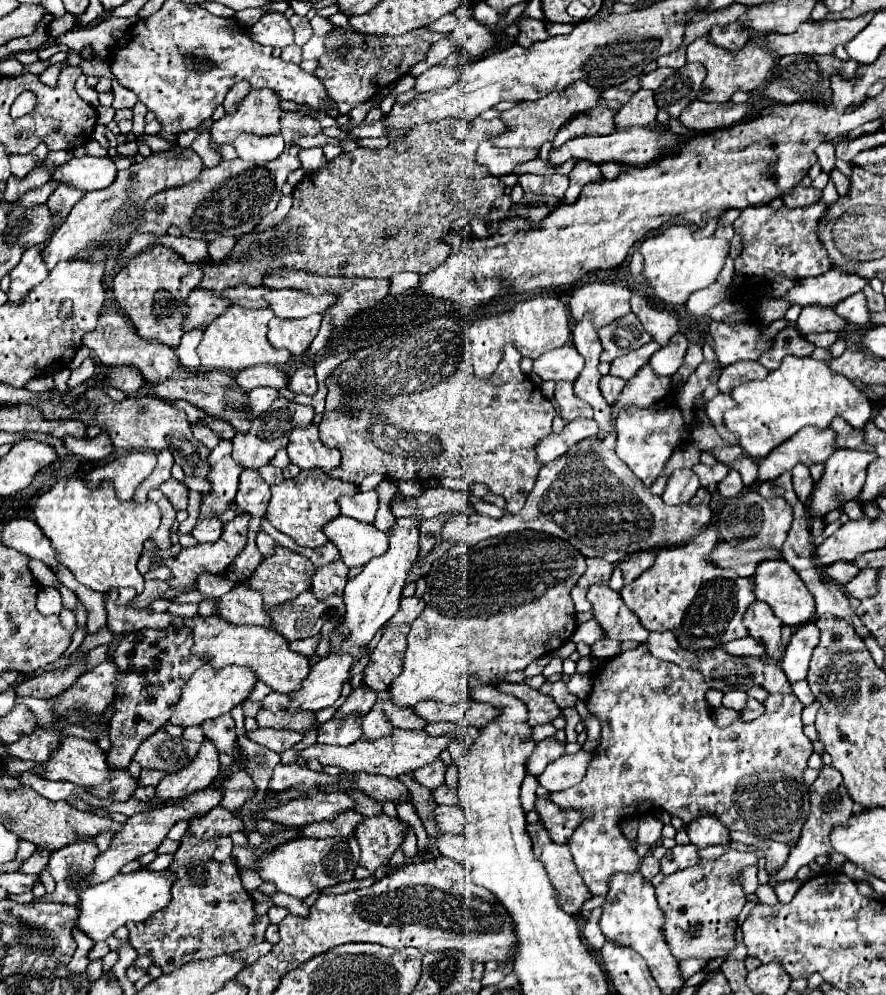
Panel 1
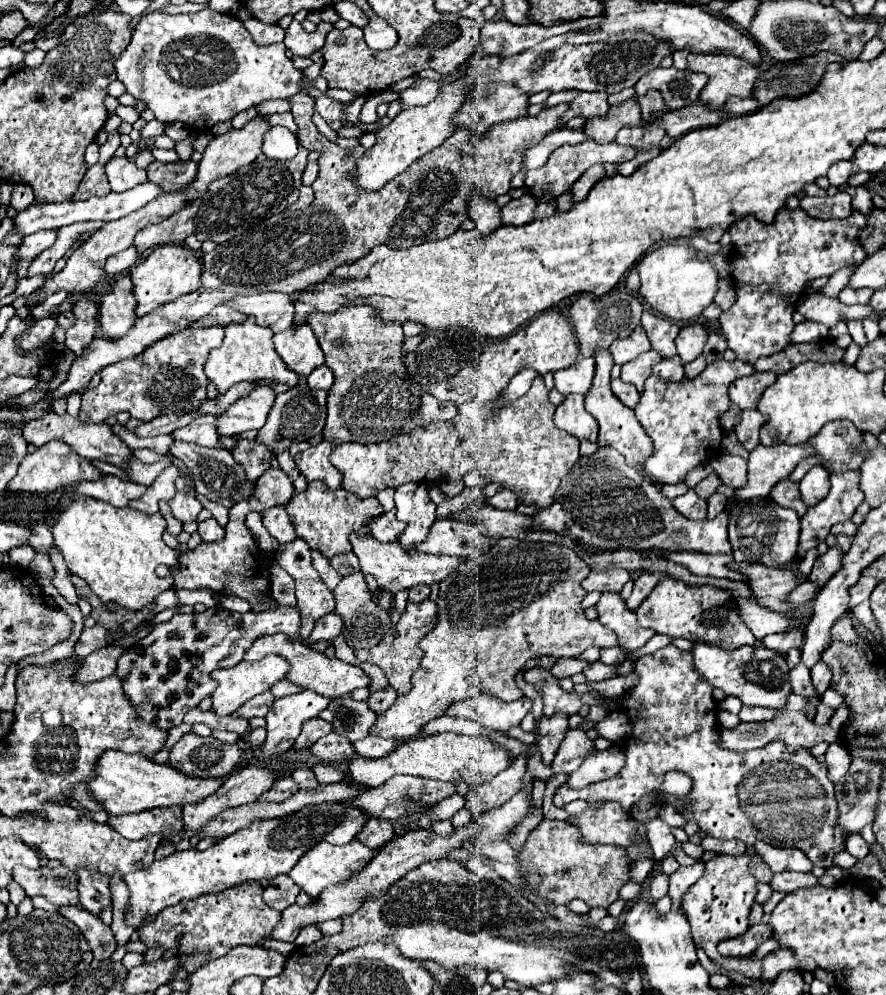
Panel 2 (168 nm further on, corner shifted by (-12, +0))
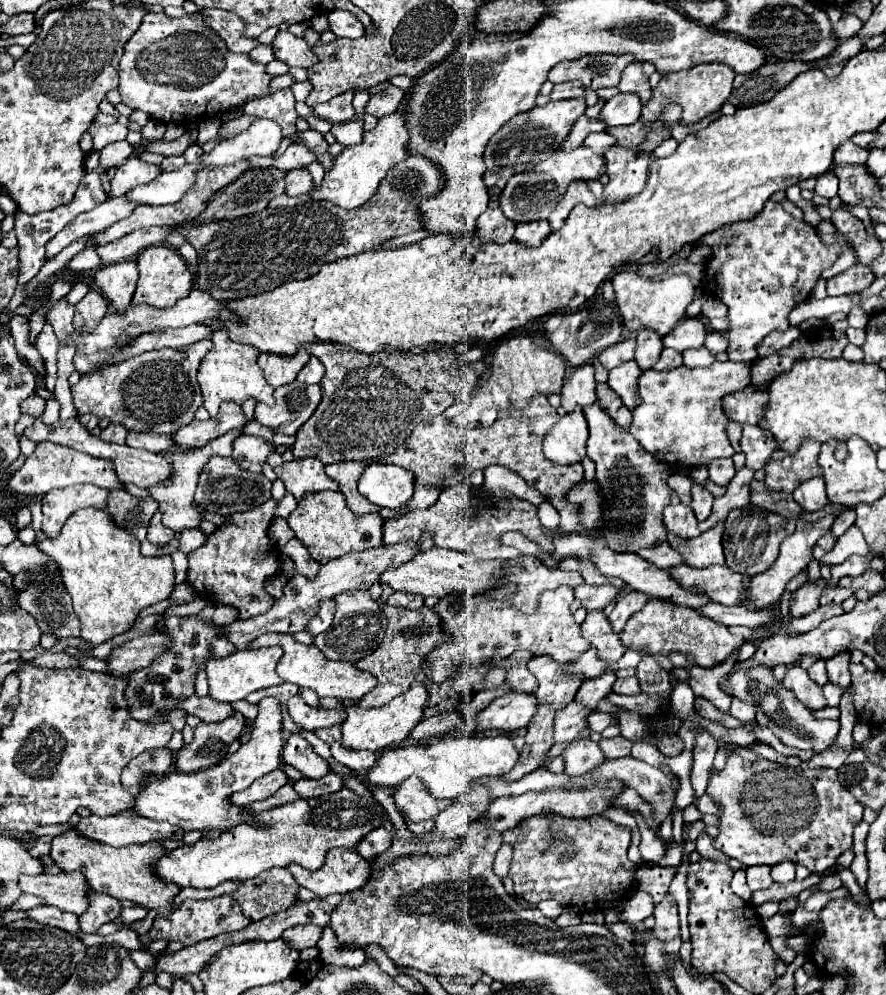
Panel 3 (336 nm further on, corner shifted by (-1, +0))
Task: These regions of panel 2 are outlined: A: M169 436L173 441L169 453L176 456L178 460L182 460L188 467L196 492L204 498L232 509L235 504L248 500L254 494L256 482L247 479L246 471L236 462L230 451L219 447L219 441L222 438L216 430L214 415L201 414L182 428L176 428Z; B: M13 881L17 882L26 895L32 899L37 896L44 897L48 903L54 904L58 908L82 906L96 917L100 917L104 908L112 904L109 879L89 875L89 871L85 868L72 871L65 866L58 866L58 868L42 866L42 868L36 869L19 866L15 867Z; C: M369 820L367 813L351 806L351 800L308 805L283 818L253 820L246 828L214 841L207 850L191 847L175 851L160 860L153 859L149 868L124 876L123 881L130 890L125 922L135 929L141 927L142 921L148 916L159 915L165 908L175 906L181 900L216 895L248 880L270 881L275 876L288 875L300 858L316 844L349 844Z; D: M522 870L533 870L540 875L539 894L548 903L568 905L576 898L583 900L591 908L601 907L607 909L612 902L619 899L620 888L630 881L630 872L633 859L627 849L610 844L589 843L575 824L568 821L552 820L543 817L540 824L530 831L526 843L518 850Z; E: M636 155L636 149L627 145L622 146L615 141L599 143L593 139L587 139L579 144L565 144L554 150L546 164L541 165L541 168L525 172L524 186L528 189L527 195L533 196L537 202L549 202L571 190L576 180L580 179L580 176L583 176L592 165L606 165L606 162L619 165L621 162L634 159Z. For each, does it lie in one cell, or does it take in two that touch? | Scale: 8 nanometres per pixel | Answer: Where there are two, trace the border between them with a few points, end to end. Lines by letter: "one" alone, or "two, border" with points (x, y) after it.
A: two, border (173, 441), (193, 442), (204, 446), (218, 447)
B: two, border (76, 871), (75, 873), (78, 876), (76, 887), (79, 905)
C: one
D: one
E: one

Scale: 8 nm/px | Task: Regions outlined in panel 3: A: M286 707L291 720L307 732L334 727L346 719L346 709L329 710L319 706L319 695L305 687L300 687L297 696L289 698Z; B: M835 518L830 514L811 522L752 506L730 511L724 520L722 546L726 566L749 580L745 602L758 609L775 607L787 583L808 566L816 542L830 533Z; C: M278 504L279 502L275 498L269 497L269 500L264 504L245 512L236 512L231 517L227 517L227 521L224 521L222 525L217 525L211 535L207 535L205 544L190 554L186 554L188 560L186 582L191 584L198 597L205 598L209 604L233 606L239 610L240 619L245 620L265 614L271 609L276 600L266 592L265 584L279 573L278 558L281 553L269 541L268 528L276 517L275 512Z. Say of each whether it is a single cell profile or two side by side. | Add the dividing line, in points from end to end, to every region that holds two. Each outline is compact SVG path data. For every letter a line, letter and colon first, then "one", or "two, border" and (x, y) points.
A: two, border (298, 694), (309, 706), (322, 707)
B: two, border (796, 518), (795, 528), (779, 545), (775, 561), (766, 570), (760, 571), (748, 579)
C: one

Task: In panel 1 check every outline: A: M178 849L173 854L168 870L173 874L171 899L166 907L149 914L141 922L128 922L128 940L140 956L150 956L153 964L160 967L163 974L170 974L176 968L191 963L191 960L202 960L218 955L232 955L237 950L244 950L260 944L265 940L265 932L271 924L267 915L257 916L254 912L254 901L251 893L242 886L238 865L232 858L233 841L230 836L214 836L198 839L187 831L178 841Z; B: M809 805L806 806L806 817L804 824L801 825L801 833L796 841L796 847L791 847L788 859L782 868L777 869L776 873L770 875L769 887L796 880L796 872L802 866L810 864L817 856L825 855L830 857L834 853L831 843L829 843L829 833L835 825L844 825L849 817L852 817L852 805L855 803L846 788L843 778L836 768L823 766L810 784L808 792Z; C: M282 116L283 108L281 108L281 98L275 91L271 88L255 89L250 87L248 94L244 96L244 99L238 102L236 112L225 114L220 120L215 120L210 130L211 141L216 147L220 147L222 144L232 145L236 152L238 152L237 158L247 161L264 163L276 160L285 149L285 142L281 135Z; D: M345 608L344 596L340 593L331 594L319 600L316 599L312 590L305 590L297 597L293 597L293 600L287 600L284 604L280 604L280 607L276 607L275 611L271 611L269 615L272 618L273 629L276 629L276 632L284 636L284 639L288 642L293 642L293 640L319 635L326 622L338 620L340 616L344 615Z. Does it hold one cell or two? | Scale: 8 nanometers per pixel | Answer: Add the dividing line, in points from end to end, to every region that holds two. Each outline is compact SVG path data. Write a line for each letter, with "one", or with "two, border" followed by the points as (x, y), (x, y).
A: one
B: one
C: two, border (280, 134), (259, 135), (241, 132), (231, 144)
D: one

